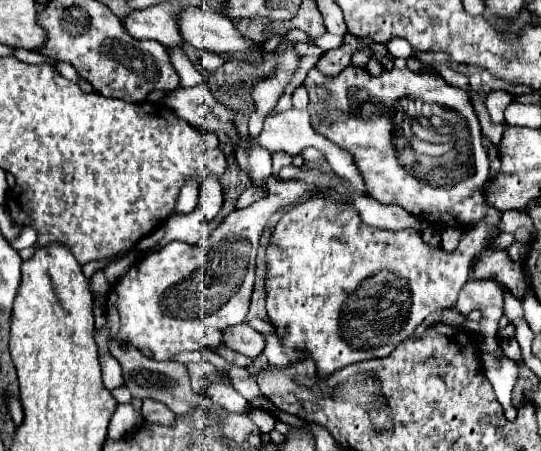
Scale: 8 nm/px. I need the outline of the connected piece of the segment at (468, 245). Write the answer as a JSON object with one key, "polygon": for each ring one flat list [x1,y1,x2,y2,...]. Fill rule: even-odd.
{"polygon":[[312,196,292,206,274,226,266,246,266,310,270,324,282,340,296,352,314,358,318,376,334,374,360,360,384,358,398,344,408,340,424,318,436,310,456,304,460,288,470,280,470,264,492,240,492,226,480,222,462,234,454,252,428,246,412,228,394,232,366,226,352,204,338,204,324,196]]}

